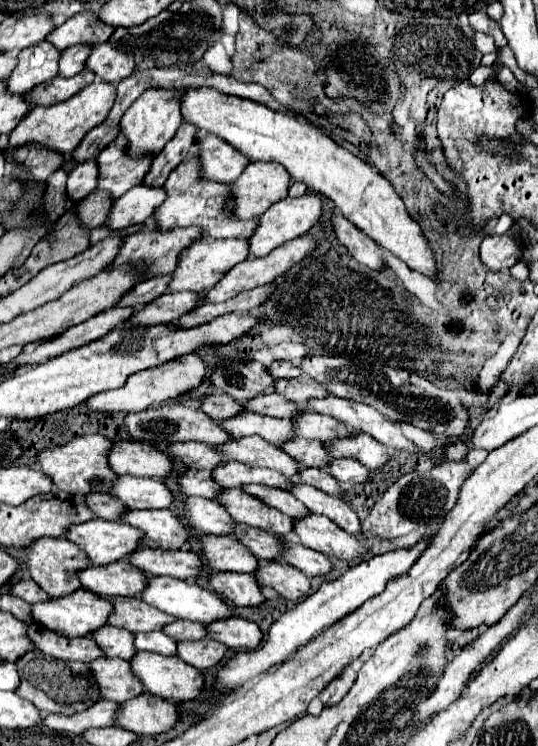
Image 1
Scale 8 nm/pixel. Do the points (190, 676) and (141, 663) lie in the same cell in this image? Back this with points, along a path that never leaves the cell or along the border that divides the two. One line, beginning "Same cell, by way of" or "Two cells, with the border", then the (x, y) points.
Same cell, by way of (170, 674)

